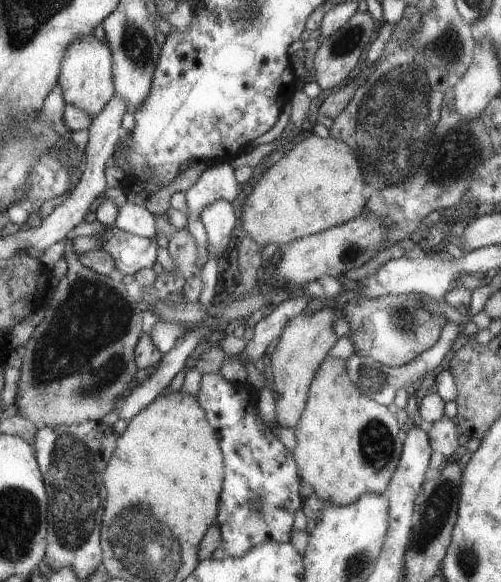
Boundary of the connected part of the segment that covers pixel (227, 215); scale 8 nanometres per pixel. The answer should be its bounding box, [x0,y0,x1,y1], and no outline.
[200,199,237,265]

